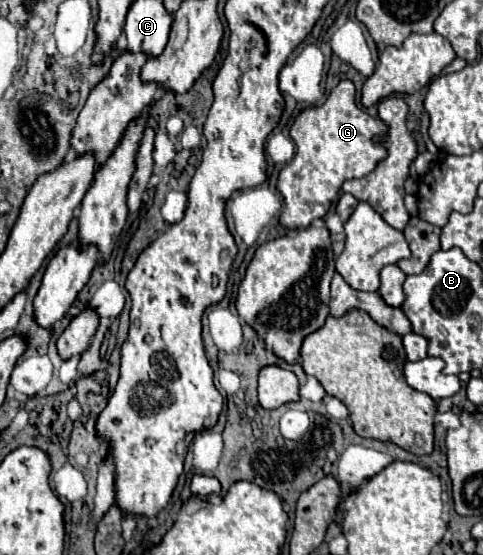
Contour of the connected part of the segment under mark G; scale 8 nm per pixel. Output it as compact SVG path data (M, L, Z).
M341 81L323 105L301 109L289 129L295 141L295 157L285 163L277 179L277 191L285 201L279 223L287 229L303 229L321 219L337 199L343 181L365 177L385 157L385 149L371 141L383 129L385 125L377 117L369 117L355 103L355 85L351 81Z

